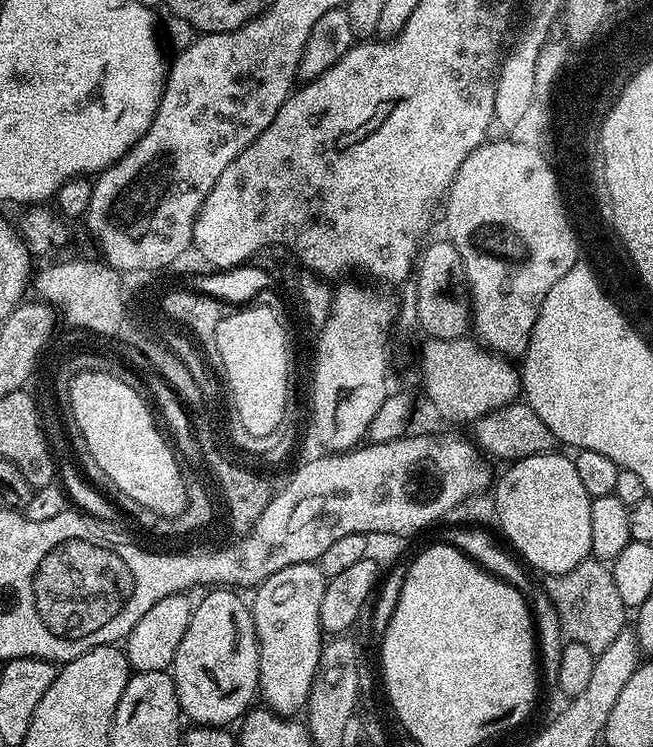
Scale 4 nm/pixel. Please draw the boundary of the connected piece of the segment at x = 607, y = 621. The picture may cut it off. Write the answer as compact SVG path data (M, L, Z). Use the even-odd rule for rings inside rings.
M589 558L578 566L574 566L574 570L570 570L566 574L548 576L545 581L544 592L548 595L553 610L556 611L556 620L560 623L561 630L564 631L563 639L565 641L582 642L582 646L586 646L591 652L599 654L602 650L606 650L606 646L610 646L610 642L614 642L614 638L618 638L620 632L625 631L624 615L626 615L626 609L618 594L618 586L614 586L611 567L605 561Z

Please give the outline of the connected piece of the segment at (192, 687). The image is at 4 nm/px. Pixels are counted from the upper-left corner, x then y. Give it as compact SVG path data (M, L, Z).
M224 586L209 592L212 593L202 597L200 604L198 600L193 607L190 626L186 626L182 642L178 642L178 654L174 654L170 671L181 713L187 719L189 716L193 725L205 724L211 728L222 728L235 725L253 707L252 699L257 699L260 690L260 647L252 609L246 600L235 596L240 594Z

